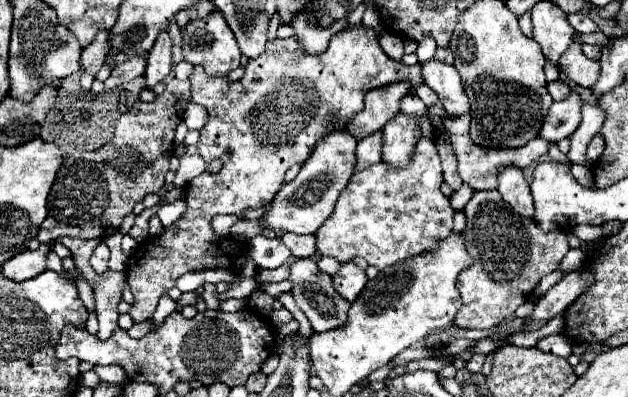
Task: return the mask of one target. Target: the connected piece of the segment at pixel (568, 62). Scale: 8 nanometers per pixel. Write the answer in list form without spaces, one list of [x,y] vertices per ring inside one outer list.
[[[574,42],[568,48],[568,52],[560,58],[558,68],[560,68],[560,72],[564,72],[572,82],[576,82],[582,88],[592,88],[600,74],[600,64],[594,60],[588,60],[582,54],[582,46],[578,42]]]

